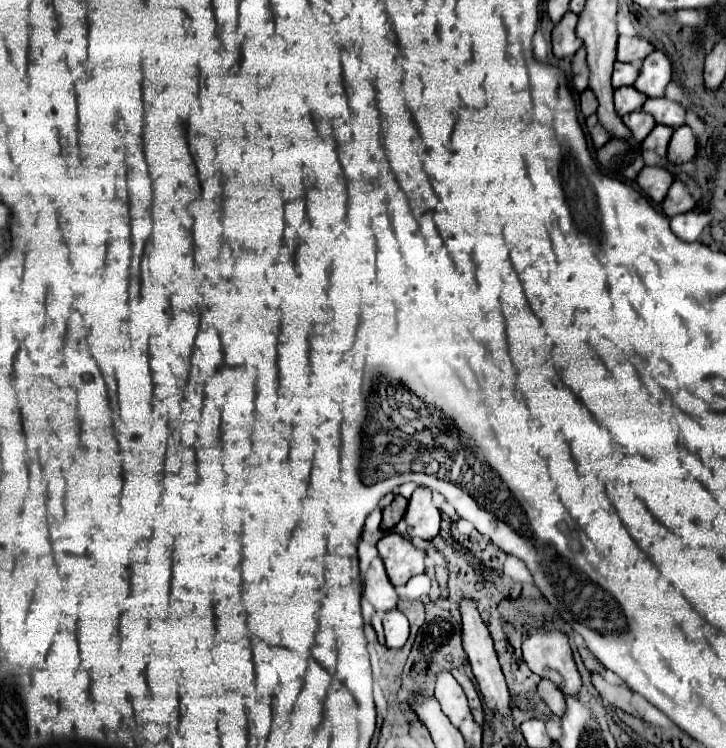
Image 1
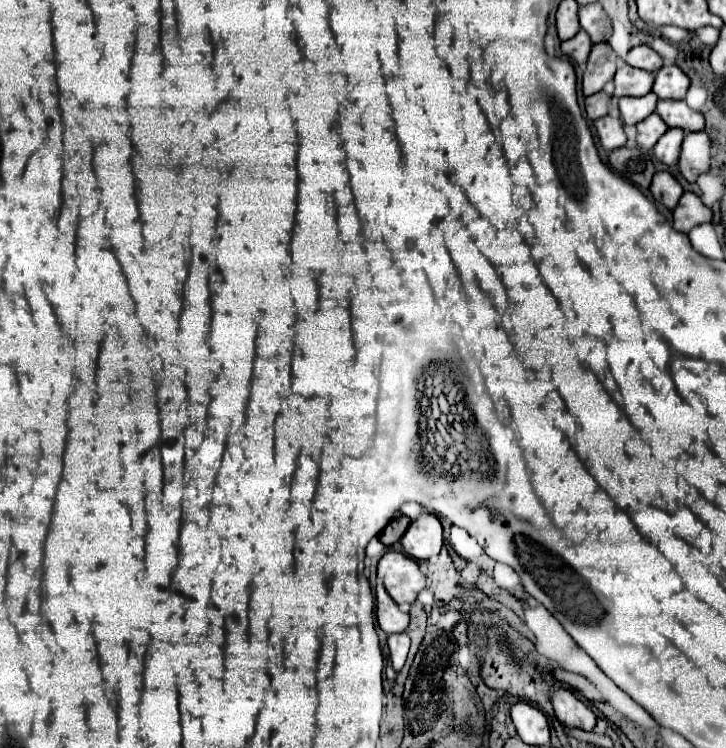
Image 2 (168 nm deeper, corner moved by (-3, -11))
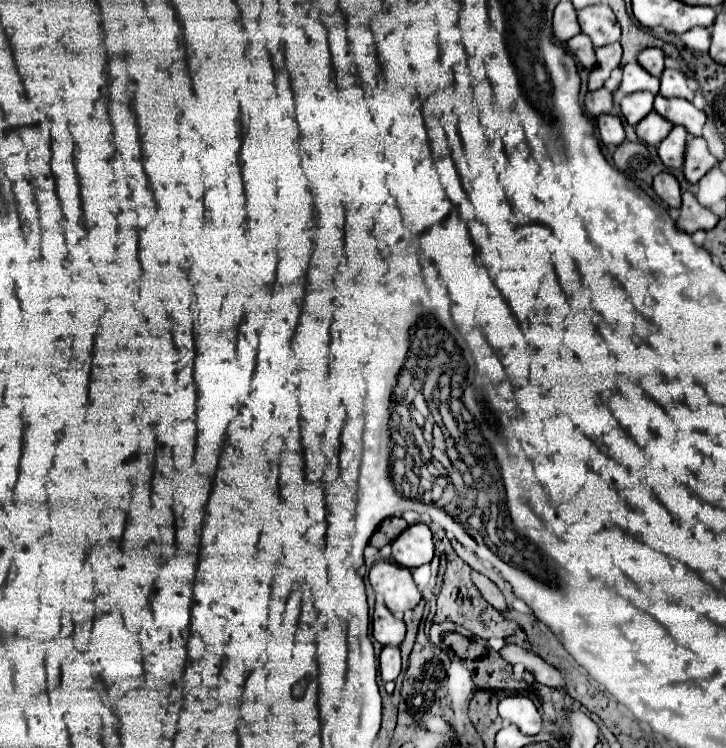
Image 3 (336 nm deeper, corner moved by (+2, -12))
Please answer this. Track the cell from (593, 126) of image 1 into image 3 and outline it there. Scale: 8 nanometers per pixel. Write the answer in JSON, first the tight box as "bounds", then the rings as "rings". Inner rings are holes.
{"bounds":[598,114,624,146],"rings":[[[602,114],[598,116],[598,132],[600,132],[600,140],[606,144],[606,146],[618,146],[624,142],[624,126],[622,126],[622,120],[618,116],[612,116],[612,114]]]}

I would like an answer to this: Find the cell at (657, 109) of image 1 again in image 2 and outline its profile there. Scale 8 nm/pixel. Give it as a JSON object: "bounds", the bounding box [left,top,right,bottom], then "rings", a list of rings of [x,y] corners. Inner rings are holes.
{"bounds":[655,101,705,131],"rings":[[[659,101],[655,113],[669,125],[679,127],[683,131],[703,131],[705,119],[701,113],[687,107],[685,101]]]}

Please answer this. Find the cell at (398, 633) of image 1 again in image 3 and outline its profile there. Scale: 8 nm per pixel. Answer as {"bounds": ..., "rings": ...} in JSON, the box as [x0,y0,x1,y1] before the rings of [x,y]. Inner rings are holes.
{"bounds":[378,646,400,682],"rings":[[[384,646],[378,662],[380,662],[380,676],[382,676],[382,680],[384,682],[396,680],[396,676],[400,674],[400,648]]]}

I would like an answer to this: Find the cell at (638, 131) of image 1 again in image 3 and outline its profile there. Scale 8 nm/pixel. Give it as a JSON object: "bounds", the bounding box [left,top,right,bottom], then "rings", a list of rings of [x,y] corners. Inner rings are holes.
{"bounds":[636,112,674,146],"rings":[[[650,112],[646,118],[640,120],[640,124],[636,124],[636,134],[642,142],[658,146],[674,128],[674,124],[670,124],[670,120],[664,120],[662,116],[658,116],[658,112]]]}

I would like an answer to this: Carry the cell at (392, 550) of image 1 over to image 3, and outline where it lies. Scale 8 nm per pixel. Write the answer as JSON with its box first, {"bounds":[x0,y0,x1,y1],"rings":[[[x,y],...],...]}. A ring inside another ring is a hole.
{"bounds":[368,560,422,614],"rings":[[[386,560],[376,562],[370,568],[368,580],[374,592],[384,598],[384,604],[392,614],[402,614],[406,610],[412,610],[422,600],[410,570],[394,562]]]}

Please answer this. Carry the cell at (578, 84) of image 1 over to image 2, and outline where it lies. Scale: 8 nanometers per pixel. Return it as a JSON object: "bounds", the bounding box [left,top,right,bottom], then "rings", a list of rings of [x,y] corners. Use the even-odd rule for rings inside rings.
{"bounds":[583,43,615,97],"rings":[[[597,43],[593,45],[587,69],[583,73],[583,95],[589,97],[593,93],[599,93],[603,85],[613,79],[615,75],[615,51],[609,47],[609,43]]]}

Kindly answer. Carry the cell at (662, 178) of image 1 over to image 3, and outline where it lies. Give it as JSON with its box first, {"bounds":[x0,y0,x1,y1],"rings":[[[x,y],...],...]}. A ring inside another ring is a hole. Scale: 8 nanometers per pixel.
{"bounds":[654,172,680,208],"rings":[[[660,172],[654,178],[654,192],[672,208],[680,208],[680,186],[670,172]]]}

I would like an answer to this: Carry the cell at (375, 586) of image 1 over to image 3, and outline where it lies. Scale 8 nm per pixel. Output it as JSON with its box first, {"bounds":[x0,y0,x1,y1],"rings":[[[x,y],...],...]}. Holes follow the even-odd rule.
{"bounds":[372,602,406,646],"rings":[[[376,602],[374,616],[372,616],[372,636],[382,646],[400,646],[406,634],[406,626],[402,620],[396,620],[392,612],[382,604]]]}

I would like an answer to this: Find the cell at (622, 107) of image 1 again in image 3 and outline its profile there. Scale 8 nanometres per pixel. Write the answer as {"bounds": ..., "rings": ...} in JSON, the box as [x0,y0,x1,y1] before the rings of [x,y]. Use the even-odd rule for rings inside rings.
{"bounds":[620,92,654,126],"rings":[[[634,92],[634,94],[628,94],[622,98],[620,108],[622,108],[622,114],[628,120],[628,124],[636,126],[644,116],[648,116],[654,110],[652,102],[654,102],[652,92]]]}

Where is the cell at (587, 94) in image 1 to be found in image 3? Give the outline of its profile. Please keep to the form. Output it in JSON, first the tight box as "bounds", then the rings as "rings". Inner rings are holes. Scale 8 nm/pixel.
{"bounds":[584,86,612,116],"rings":[[[602,86],[602,88],[594,90],[594,92],[588,92],[584,104],[586,104],[586,110],[588,110],[592,116],[608,114],[608,112],[612,110],[612,92]]]}

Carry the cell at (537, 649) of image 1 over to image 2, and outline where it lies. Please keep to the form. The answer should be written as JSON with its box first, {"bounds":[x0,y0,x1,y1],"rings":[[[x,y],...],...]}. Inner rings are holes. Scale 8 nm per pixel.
{"bounds":[549,683,597,731],"rings":[[[553,683],[549,687],[549,697],[557,719],[565,727],[579,727],[583,731],[591,731],[595,727],[595,721],[597,721],[595,713],[583,701],[579,701],[569,687],[561,683]]]}

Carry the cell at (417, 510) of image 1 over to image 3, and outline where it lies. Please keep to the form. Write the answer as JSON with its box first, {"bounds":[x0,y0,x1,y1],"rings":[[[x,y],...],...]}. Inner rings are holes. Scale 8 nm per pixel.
{"bounds":[392,524,434,570],"rings":[[[426,524],[408,526],[406,532],[402,532],[392,542],[392,558],[396,564],[410,570],[422,564],[428,564],[434,558],[434,544],[432,544],[430,528]]]}

